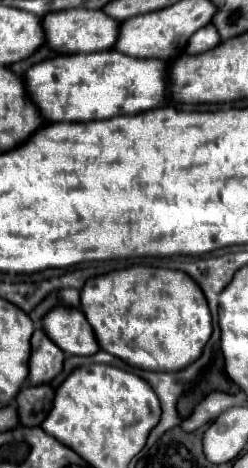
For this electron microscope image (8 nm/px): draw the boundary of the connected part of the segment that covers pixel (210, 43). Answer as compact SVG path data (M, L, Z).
M207 24L207 26L203 26L201 30L197 30L197 32L189 38L189 44L187 44L187 50L185 50L185 52L191 54L191 56L203 54L203 52L215 48L219 42L221 42L221 36L217 34L215 26L213 26L213 24Z

